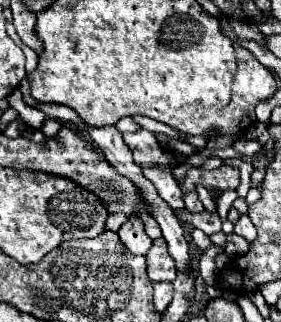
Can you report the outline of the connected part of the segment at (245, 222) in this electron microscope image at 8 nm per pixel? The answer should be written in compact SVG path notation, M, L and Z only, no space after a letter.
M241 215L239 221L235 223L235 233L245 237L247 241L253 241L257 237L257 231L255 231L255 225L251 223L251 219L247 215Z

